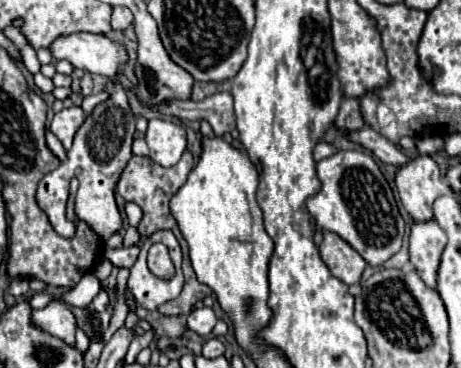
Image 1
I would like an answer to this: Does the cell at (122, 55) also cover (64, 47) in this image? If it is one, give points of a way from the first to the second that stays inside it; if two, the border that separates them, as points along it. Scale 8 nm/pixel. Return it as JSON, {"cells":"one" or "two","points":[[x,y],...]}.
{"cells":"one","points":[[102,65]]}

